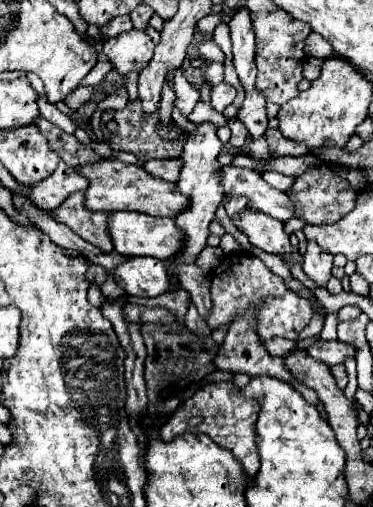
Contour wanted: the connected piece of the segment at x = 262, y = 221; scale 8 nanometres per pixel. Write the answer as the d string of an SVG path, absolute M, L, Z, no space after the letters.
M242 209L232 217L232 221L244 235L248 235L250 243L256 245L258 249L264 249L268 253L278 253L278 255L296 253L292 255L292 259L300 263L298 251L290 247L290 241L282 229L282 223L276 221L274 217L268 217L266 213L260 213L256 209Z

